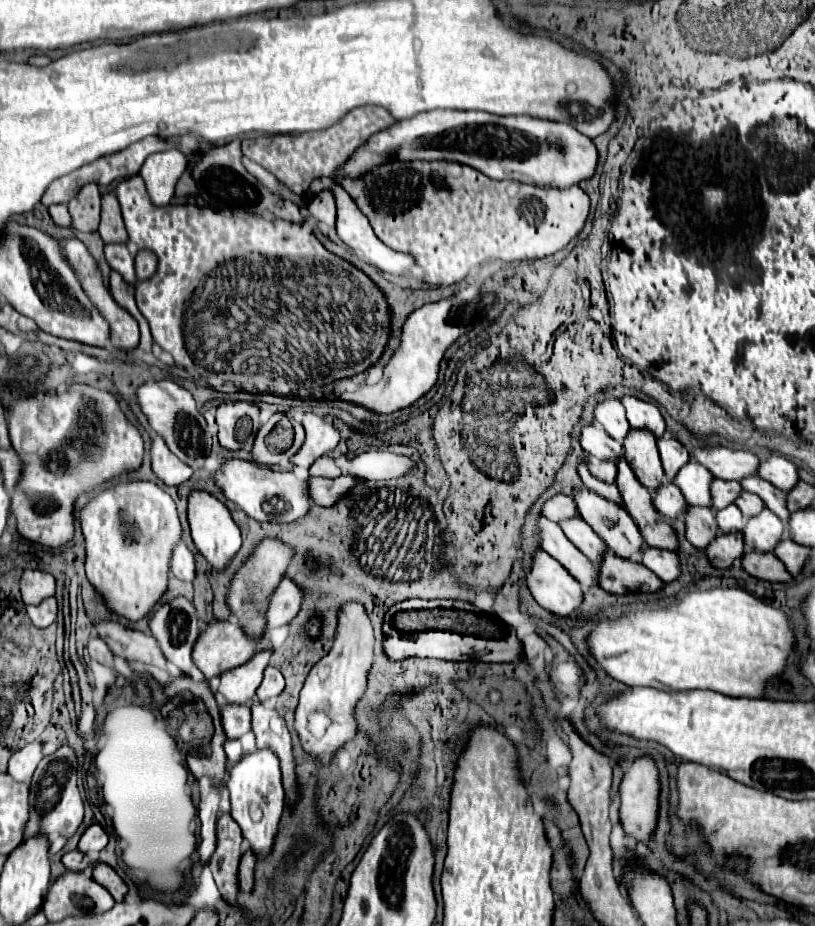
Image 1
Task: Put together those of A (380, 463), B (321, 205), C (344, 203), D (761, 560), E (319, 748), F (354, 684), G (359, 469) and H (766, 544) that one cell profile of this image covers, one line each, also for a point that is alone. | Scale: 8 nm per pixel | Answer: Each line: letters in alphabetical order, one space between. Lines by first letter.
A G
B
C
D
E F
H

